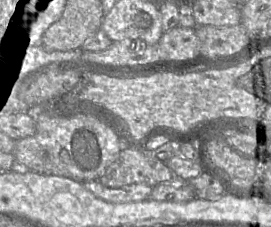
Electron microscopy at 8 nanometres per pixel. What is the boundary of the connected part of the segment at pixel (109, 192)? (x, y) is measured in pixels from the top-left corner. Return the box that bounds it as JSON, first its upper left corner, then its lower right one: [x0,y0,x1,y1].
[80,180,152,203]

